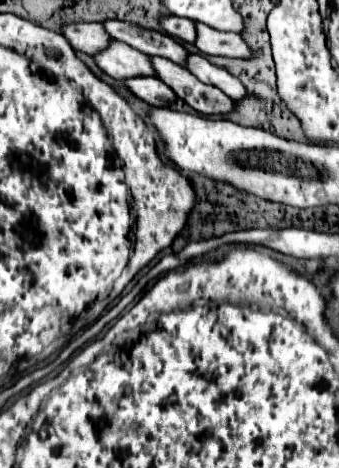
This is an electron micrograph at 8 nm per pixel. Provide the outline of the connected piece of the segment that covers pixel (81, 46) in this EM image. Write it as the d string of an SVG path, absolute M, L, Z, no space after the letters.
M65 23L61 27L61 33L75 51L83 51L87 55L105 49L111 41L111 37L105 35L101 23Z

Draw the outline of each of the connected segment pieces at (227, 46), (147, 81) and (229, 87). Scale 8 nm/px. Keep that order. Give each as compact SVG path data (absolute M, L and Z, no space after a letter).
M195 23L195 29L197 29L195 47L201 53L205 53L205 55L223 55L223 57L241 57L241 59L249 57L249 47L241 39L239 33L217 31L217 29L211 29L203 23Z
M131 77L125 81L125 87L153 107L167 107L175 101L175 93L157 77Z
M187 55L185 69L187 69L189 73L193 73L199 81L221 89L221 91L223 91L225 95L229 95L233 101L237 101L237 99L241 99L243 95L247 95L243 83L239 83L233 75L229 75L229 73L223 71L221 67L211 65L211 63L209 63L205 57L201 57L201 55Z

